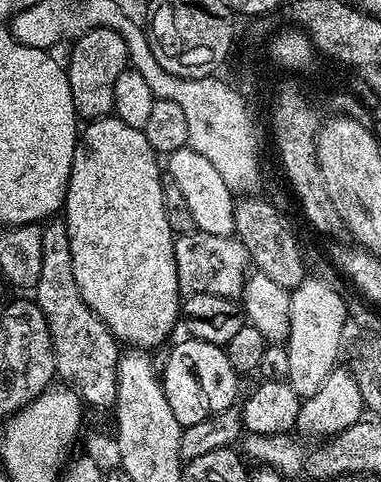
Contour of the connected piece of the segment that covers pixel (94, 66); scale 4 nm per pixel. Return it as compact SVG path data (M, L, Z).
M96 26L93 30L82 33L70 48L71 57L65 60L65 67L76 113L82 119L84 116L84 121L87 122L112 115L113 85L117 82L117 74L121 74L129 64L125 38L121 38L117 30Z

